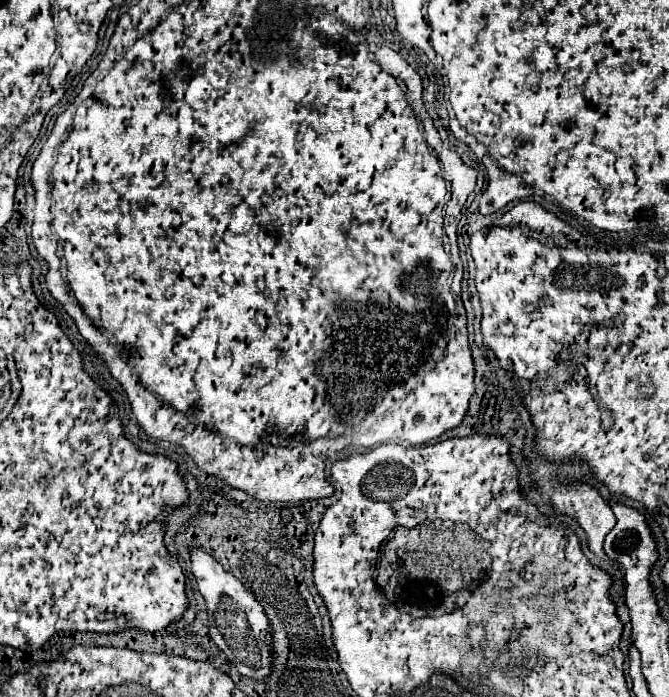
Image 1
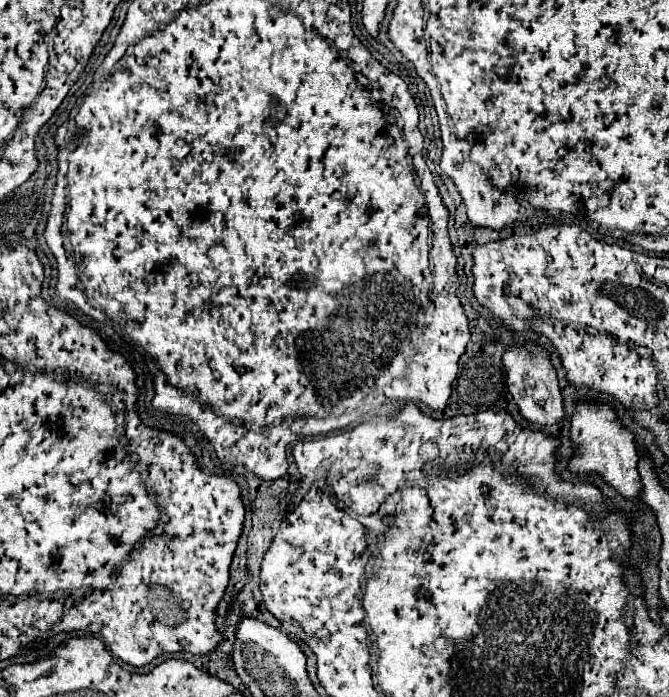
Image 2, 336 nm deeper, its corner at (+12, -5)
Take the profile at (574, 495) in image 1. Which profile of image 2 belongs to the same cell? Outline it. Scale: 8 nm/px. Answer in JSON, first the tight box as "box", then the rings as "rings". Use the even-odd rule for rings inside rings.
{"box":[502,344,564,426],"rings":[[[528,344],[524,348],[508,348],[502,356],[504,368],[506,368],[506,382],[508,390],[514,396],[514,402],[520,408],[520,414],[536,426],[550,426],[560,424],[564,420],[564,400],[560,394],[556,370],[552,368],[548,354],[544,350],[538,350],[536,346]]]}

